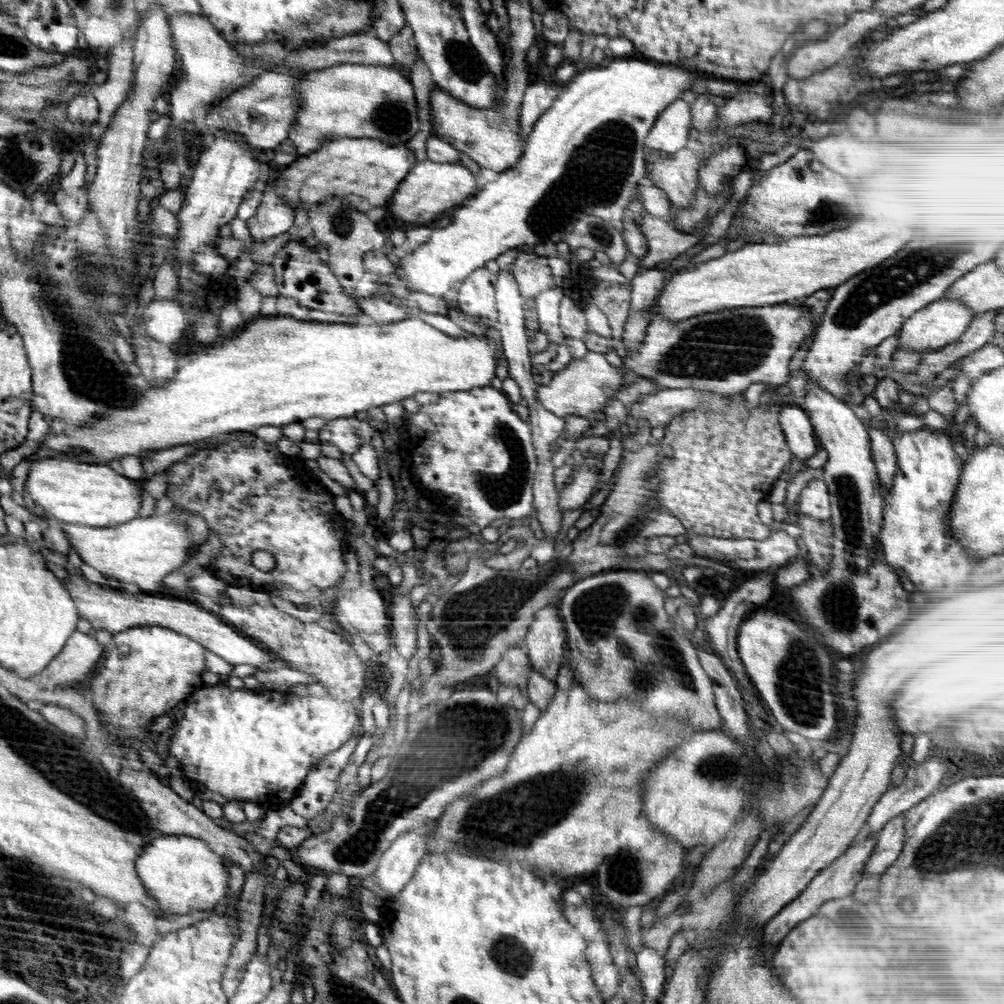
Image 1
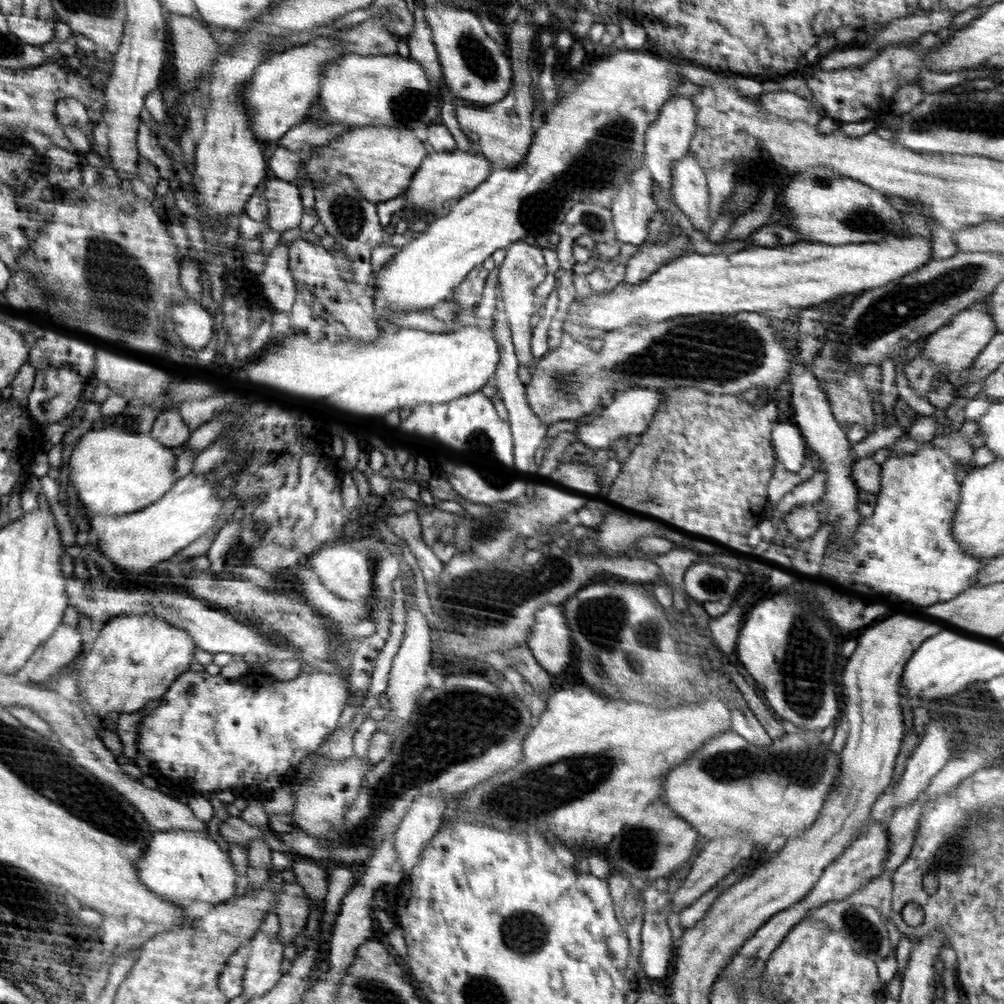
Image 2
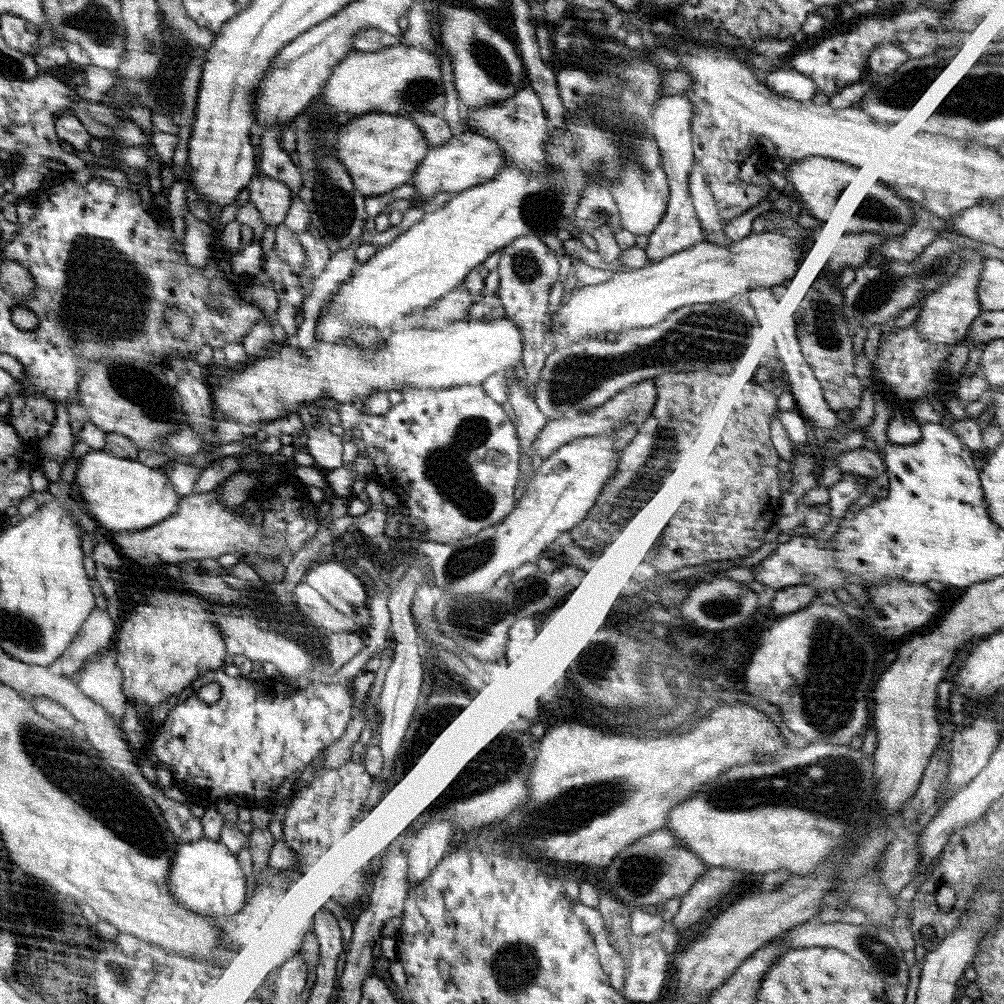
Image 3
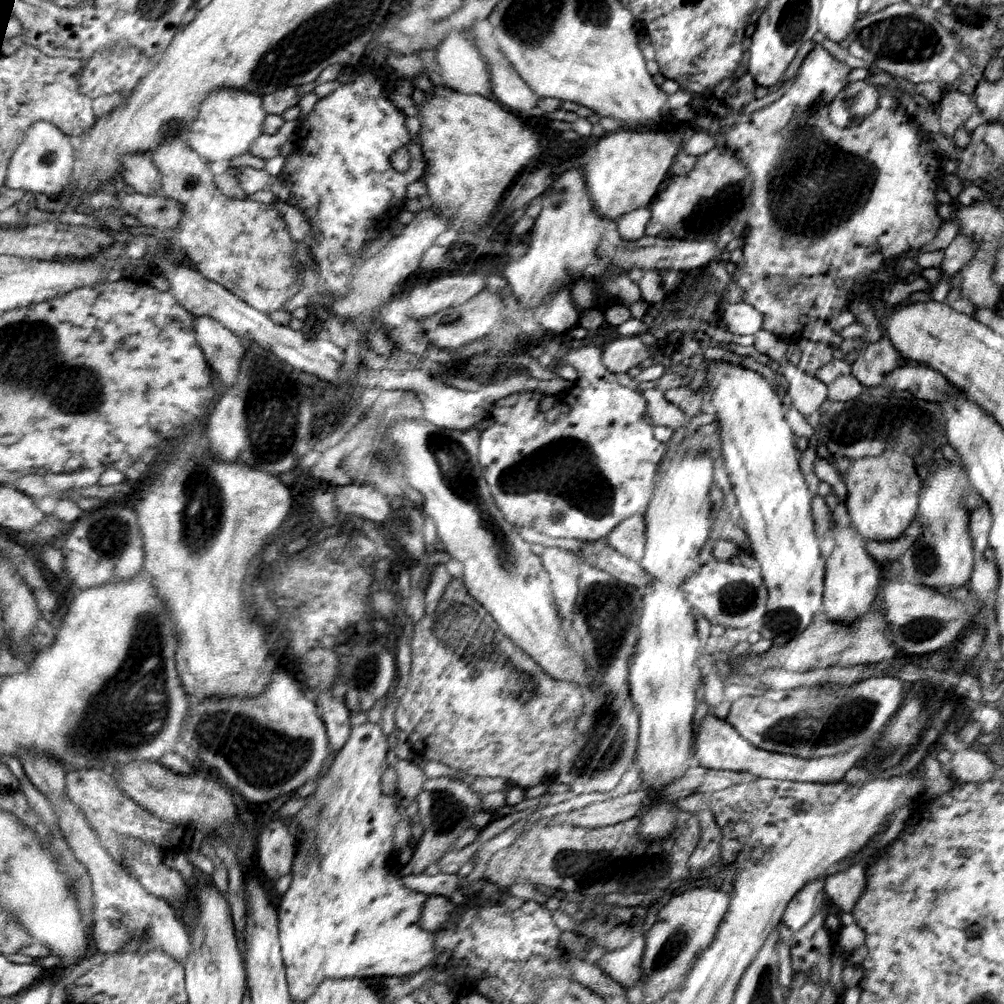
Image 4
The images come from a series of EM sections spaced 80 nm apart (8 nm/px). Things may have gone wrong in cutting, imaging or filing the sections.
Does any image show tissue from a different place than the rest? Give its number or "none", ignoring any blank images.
none

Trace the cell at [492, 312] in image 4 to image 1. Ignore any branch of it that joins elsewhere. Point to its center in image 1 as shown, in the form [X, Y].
[364, 608]

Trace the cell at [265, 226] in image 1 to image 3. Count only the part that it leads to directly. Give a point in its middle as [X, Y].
[273, 201]

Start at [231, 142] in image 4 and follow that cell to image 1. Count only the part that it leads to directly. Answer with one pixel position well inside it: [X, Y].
[185, 874]

